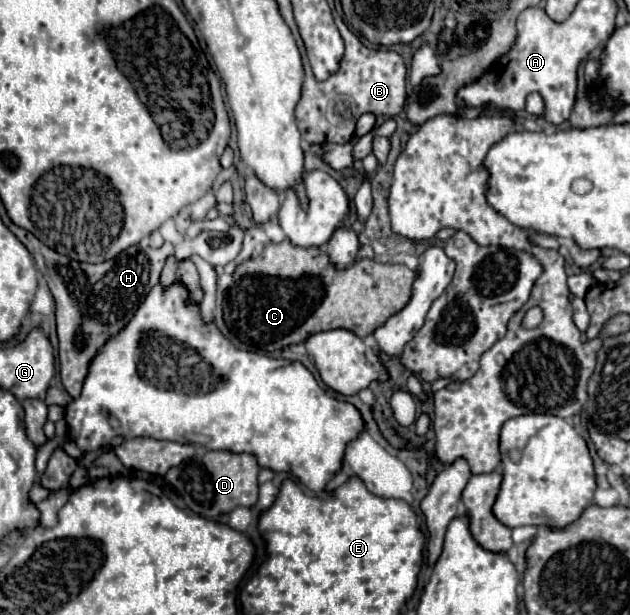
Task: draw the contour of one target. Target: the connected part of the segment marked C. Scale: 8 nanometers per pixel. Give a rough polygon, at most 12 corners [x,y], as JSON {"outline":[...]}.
{"outline":[[271,243],[243,261],[225,323],[273,353],[361,339],[411,299],[417,271]]}

